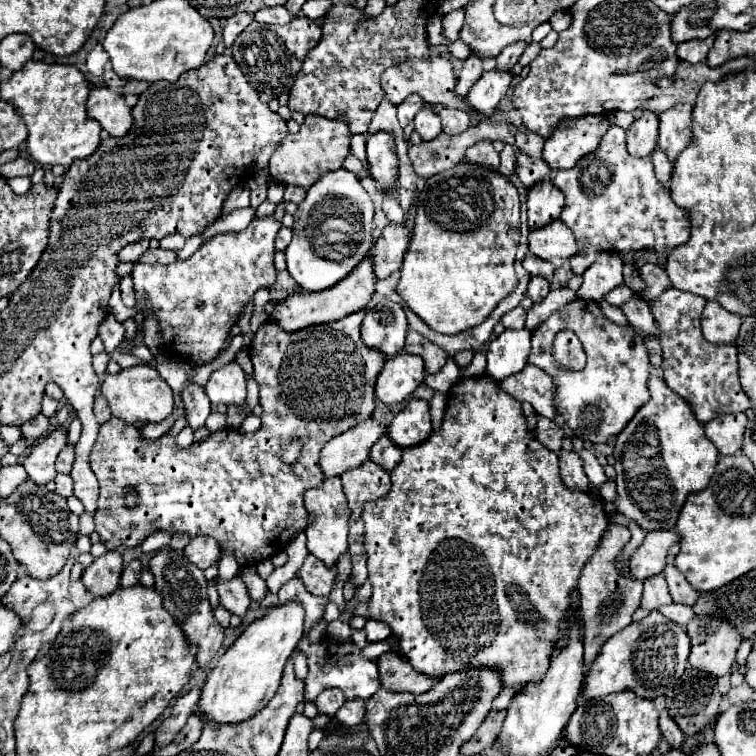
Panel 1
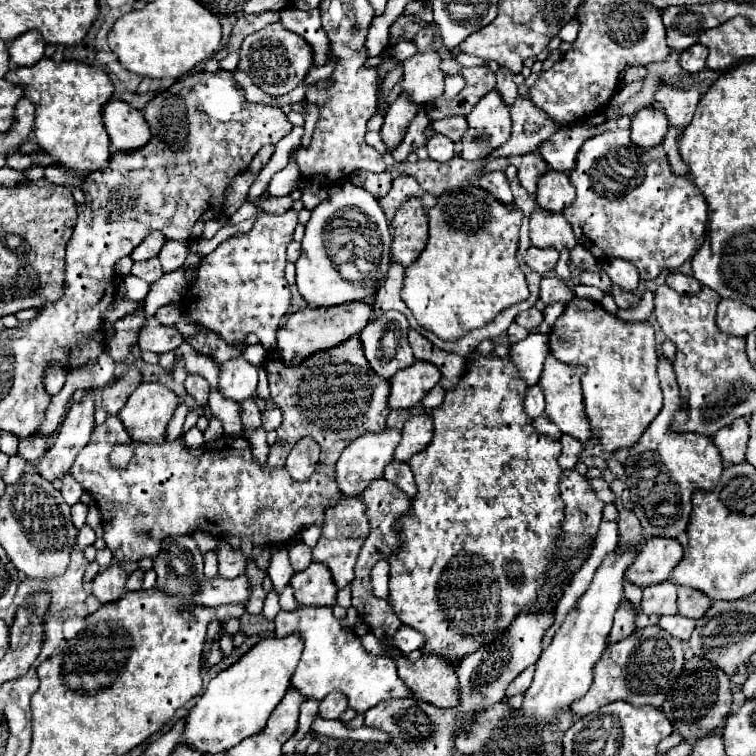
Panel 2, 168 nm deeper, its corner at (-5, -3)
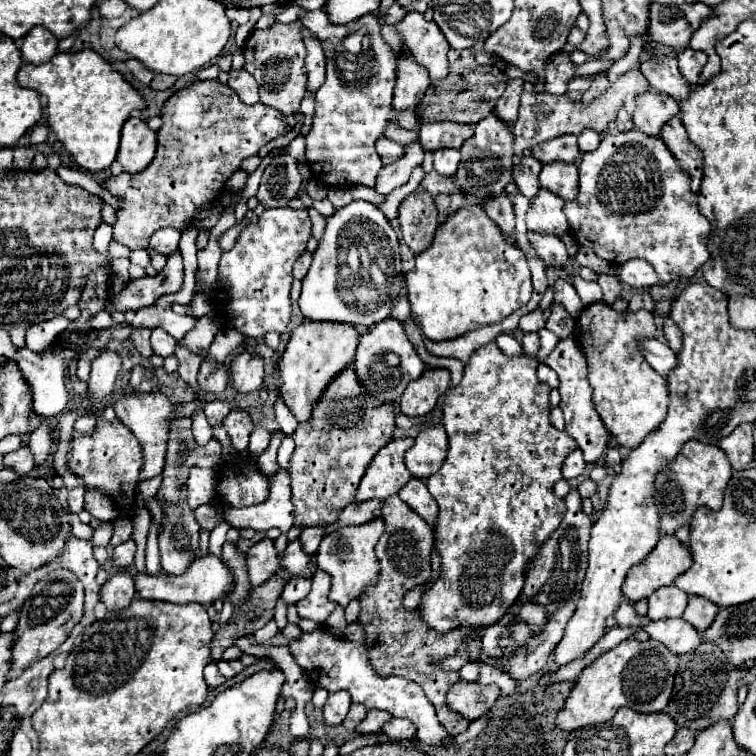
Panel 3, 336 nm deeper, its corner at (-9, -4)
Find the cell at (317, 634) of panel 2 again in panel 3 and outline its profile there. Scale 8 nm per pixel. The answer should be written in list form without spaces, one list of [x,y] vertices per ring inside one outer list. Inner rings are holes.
[[[317,625],[313,631],[303,631],[299,639],[289,641],[289,651],[307,673],[327,675],[325,689],[329,693],[345,689],[349,691],[353,703],[363,703],[367,709],[385,709],[395,717],[411,719],[417,727],[417,737],[427,745],[439,745],[449,737],[449,733],[439,725],[431,701],[417,683],[403,677],[375,675],[365,643],[345,643],[345,639],[333,635],[325,625]]]

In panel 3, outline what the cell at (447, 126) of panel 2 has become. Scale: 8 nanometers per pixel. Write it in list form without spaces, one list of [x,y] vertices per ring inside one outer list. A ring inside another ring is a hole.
[[[441,121],[441,123],[427,123],[419,129],[419,141],[423,149],[441,149],[451,147],[459,149],[465,139],[473,135],[473,125],[463,125],[455,121]]]

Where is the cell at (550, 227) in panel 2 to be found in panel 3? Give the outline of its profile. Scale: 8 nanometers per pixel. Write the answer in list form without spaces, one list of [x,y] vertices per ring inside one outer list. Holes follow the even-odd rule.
[[[541,189],[527,211],[527,229],[533,233],[549,233],[557,237],[565,235],[569,227],[567,217],[563,215],[563,203],[565,201],[561,197]]]

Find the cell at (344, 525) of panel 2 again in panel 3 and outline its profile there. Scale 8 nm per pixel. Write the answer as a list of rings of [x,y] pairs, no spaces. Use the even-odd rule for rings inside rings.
[[[377,517],[377,519],[367,521],[367,523],[363,523],[363,525],[339,527],[339,529],[335,529],[327,539],[321,539],[321,545],[319,545],[319,549],[317,549],[317,567],[323,569],[323,571],[327,571],[327,573],[333,577],[329,599],[333,599],[335,603],[339,603],[339,605],[345,607],[351,599],[357,599],[365,587],[369,587],[369,585],[375,583],[375,577],[377,577],[377,573],[379,573],[379,561],[377,561],[377,555],[375,555],[373,549],[375,549],[375,543],[379,541],[381,533],[385,531],[383,527],[385,527],[385,525],[383,525],[383,519]]]

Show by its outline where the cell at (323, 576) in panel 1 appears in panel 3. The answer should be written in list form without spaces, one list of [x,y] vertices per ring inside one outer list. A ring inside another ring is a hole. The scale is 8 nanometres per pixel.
[[[317,569],[313,575],[313,585],[309,595],[297,603],[299,617],[307,617],[315,623],[323,623],[337,607],[337,603],[331,603],[331,599],[327,599],[329,587],[331,587],[331,575]]]

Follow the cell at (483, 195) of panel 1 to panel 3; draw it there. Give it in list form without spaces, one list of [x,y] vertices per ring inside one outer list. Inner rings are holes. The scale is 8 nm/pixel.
[[[467,205],[451,215],[447,215],[435,233],[433,245],[415,257],[415,269],[405,275],[405,283],[409,289],[411,311],[425,333],[425,337],[433,341],[455,339],[467,331],[473,331],[483,325],[499,323],[519,307],[523,307],[533,293],[529,267],[523,251],[515,247],[509,239],[499,233],[499,227],[491,223],[483,205]]]

